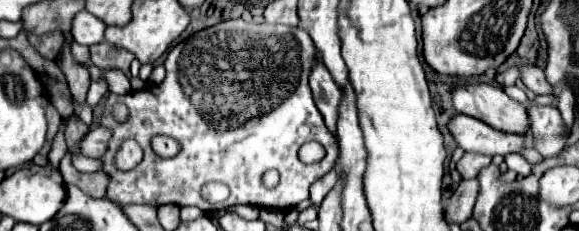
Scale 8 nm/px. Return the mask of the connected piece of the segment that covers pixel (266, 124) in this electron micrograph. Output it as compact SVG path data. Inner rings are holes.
M243 19L235 21L223 21L219 25L213 25L209 29L203 29L189 39L177 43L165 63L167 63L167 77L161 85L153 85L149 89L131 91L127 95L115 95L109 93L105 99L105 107L99 119L99 125L109 129L113 135L109 139L107 151L101 155L103 169L109 175L107 185L107 199L125 207L125 205L151 205L161 207L167 203L175 203L177 207L195 205L201 211L211 211L213 205L201 197L201 187L209 181L225 183L231 191L229 199L221 203L225 205L255 205L255 207L271 207L271 209L293 209L301 201L309 199L309 187L317 179L321 179L327 171L333 169L337 159L337 141L333 133L325 127L319 109L313 103L311 89L307 83L311 61L315 57L315 45L307 31L299 27L287 27L287 25L269 25L269 23L245 23ZM115 103L127 103L131 117L127 123L119 125L111 119L111 107ZM153 135L169 135L177 141L181 141L181 153L173 159L159 159L151 149L151 137ZM125 139L135 139L143 151L143 161L123 173L117 171L111 165L111 159ZM307 141L319 141L327 155L313 165L305 165L299 161L297 151ZM269 169L277 169L281 179L277 187L269 189L263 185L263 173Z

